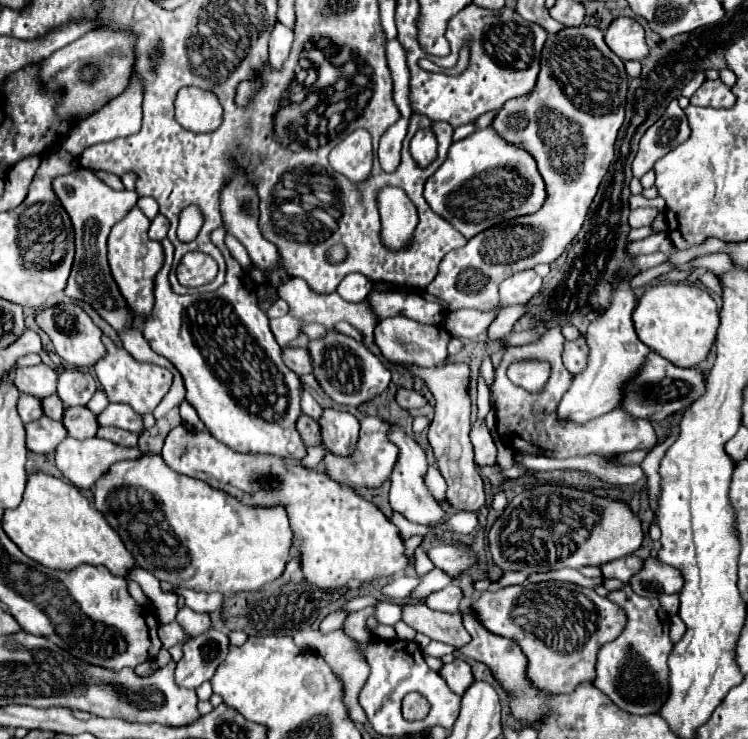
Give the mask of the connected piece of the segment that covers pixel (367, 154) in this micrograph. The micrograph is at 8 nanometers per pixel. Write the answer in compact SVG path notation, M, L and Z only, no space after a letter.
M354 130L332 152L330 166L352 182L366 180L372 168L372 142L366 130Z

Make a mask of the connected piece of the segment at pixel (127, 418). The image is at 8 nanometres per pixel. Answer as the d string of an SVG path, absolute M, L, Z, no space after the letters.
M108 404L98 414L98 424L100 426L116 426L116 428L124 428L130 432L142 430L142 418L126 404Z

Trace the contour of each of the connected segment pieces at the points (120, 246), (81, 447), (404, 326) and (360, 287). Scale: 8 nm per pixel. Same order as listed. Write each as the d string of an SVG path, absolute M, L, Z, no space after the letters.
M134 206L130 214L112 228L108 238L110 272L118 284L118 290L122 292L122 298L126 300L126 308L132 314L134 322L146 320L146 316L150 316L154 308L154 276L162 268L162 260L164 260L162 244L150 240L146 234L148 226L150 220L140 212L138 206Z
M66 438L58 444L54 452L56 466L78 488L92 488L94 482L114 464L120 460L134 460L140 456L138 448L124 448L116 446L108 440L88 438L88 440L74 440Z
M394 316L394 318L384 318L378 322L374 330L374 342L382 356L396 364L396 362L410 362L418 366L438 366L446 360L448 356L448 342L451 335L447 332L440 331L438 327L429 327L427 324L421 324L404 318L404 316Z
M348 274L340 286L338 286L338 294L346 300L346 302L360 302L364 300L370 293L373 282L363 274Z

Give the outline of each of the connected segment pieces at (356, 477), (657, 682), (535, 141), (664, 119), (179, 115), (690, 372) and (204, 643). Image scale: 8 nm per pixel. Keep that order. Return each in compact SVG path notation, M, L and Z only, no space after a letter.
M362 418L360 420L360 440L356 446L356 454L352 458L340 458L332 456L330 452L326 454L326 466L328 466L328 476L340 484L352 484L352 486L368 486L376 488L384 480L388 480L396 460L398 460L398 446L390 442L388 438L390 424L380 420L380 418Z
M624 586L618 592L610 592L608 598L626 610L628 624L618 640L612 640L600 648L594 686L602 690L624 712L636 716L654 714L668 696L666 658L672 650L672 640L668 636L670 618L662 612L658 598L642 598L634 594L630 586Z
M584 26L584 28L564 28L556 36L550 36L542 50L542 68L538 74L536 88L526 94L524 98L514 98L506 102L492 126L494 130L506 138L508 142L524 148L530 152L536 162L538 170L546 182L546 202L544 206L530 216L510 220L512 226L532 226L536 230L510 230L492 226L482 234L468 240L464 248L458 248L442 258L438 266L436 278L424 288L424 298L430 302L438 302L446 310L458 308L478 308L490 310L498 306L498 284L512 276L514 272L534 268L536 264L550 264L566 250L566 246L578 236L586 212L596 196L596 190L608 172L608 166L614 158L614 142L616 134L624 122L624 104L626 104L626 90L628 90L628 74L624 70L622 60L610 52L604 42L604 34L598 28Z
M672 100L668 104L666 112L642 136L640 150L638 150L638 154L634 158L634 164L632 164L634 176L642 178L652 168L652 164L658 158L662 158L664 154L668 154L678 144L686 142L688 136L690 136L690 126L688 126L686 114L678 106L678 102Z
M182 88L176 98L176 120L190 132L214 132L222 122L222 106L212 92Z
M650 352L646 364L638 372L634 380L626 386L626 396L622 400L622 408L636 418L650 418L650 420L664 420L674 412L688 408L698 396L706 392L706 376L700 368L678 368L672 362L664 360L656 352Z
M206 632L194 640L188 640L184 644L184 656L176 664L176 672L174 672L176 684L182 688L196 690L202 682L208 682L214 676L216 668L222 664L226 656L228 656L228 636L224 632Z

